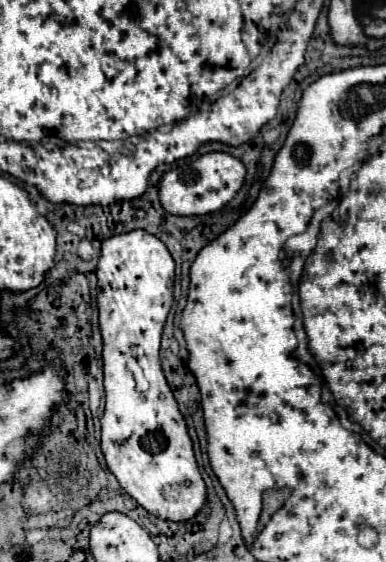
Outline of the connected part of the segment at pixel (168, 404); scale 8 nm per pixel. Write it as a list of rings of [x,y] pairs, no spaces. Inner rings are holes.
[[[137,229],[103,241],[97,263],[97,307],[103,340],[105,413],[101,451],[119,485],[149,513],[169,521],[187,521],[205,503],[205,483],[197,469],[187,425],[165,381],[160,362],[161,333],[173,305],[175,263],[163,241]],[[137,357],[149,381],[147,393],[135,391],[125,361]]]

